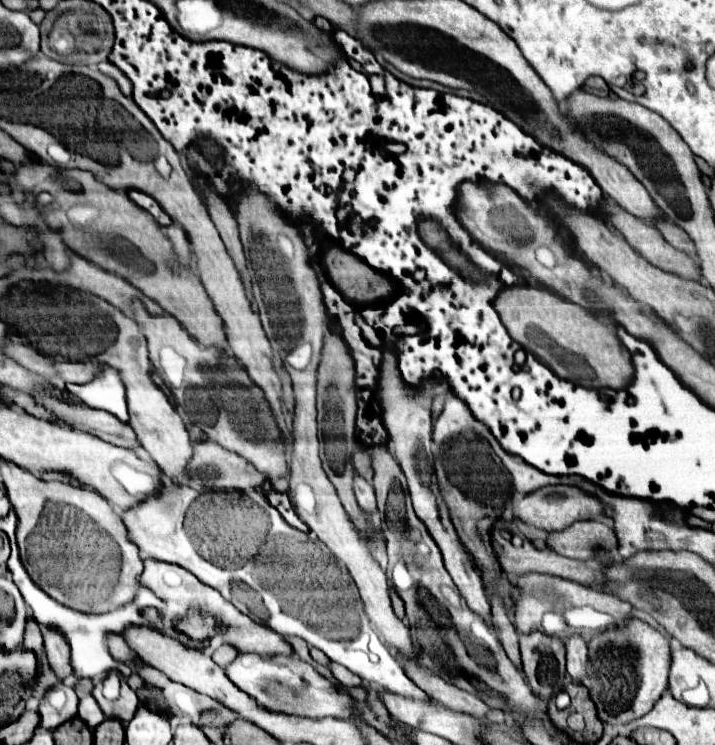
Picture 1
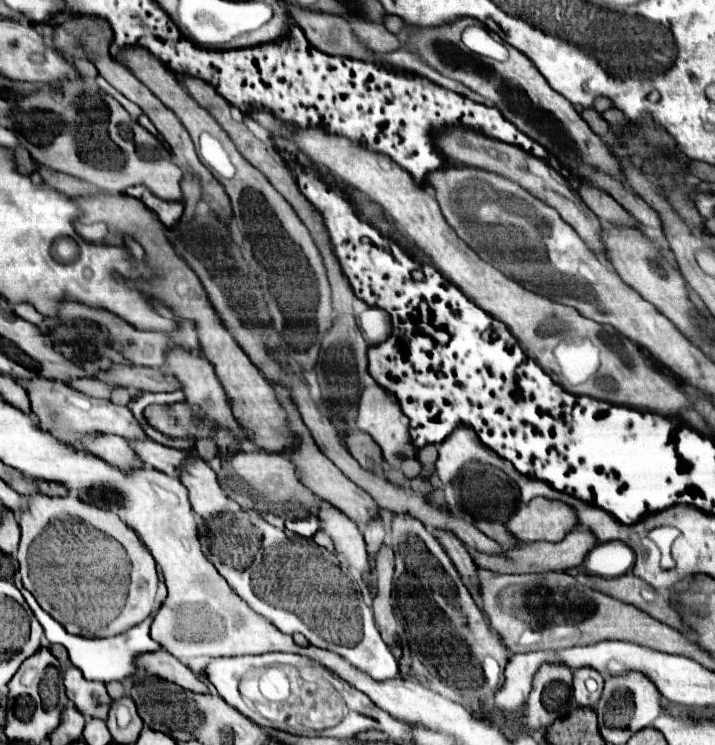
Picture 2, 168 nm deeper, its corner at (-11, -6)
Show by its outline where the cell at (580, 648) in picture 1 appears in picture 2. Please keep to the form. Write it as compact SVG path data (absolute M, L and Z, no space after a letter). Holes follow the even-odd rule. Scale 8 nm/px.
M583 667L573 673L573 697L579 707L595 707L601 698L604 680L595 669Z

